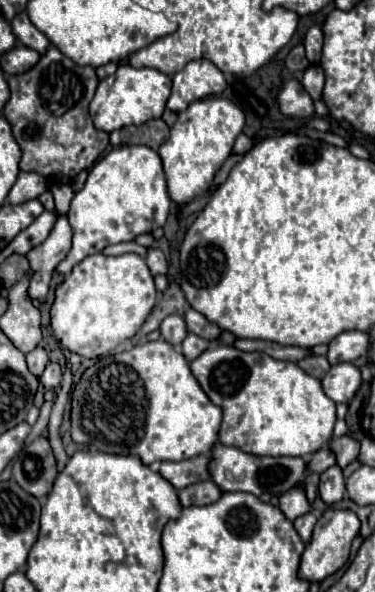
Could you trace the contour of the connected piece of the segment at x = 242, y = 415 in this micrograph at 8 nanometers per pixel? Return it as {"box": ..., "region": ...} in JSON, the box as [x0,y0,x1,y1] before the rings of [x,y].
{"box":[191,344,337,456],"region":[[[219,344],[205,350],[191,362],[191,372],[209,396],[209,400],[223,408],[223,424],[219,430],[219,442],[235,446],[255,456],[311,456],[323,448],[331,436],[337,420],[335,402],[323,392],[321,380],[301,370],[295,362],[283,362],[267,356],[265,352],[243,352],[235,346]]]}

